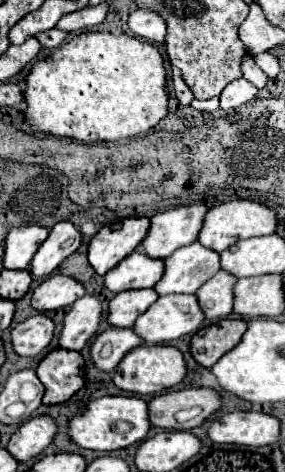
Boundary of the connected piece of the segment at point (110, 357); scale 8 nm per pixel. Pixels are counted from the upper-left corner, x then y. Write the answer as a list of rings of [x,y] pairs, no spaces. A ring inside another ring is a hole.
[[[107,328],[103,334],[99,334],[95,338],[95,342],[91,344],[91,362],[97,370],[101,372],[111,372],[119,360],[135,346],[139,344],[145,344],[145,342],[139,342],[139,336],[133,334],[133,330],[125,328]]]

